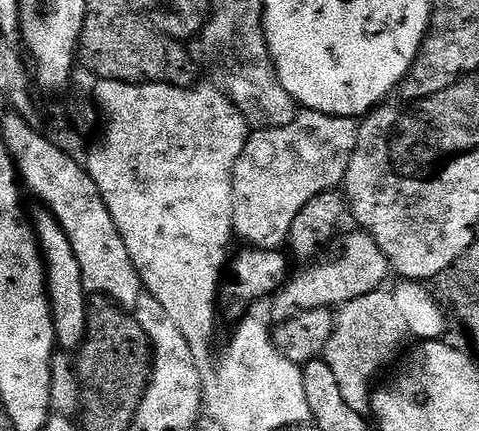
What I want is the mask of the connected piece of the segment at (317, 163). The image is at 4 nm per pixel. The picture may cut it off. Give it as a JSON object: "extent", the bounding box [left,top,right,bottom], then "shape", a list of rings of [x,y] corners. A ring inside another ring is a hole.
{"extent":[234,109,357,251],"shape":[[[305,109],[286,125],[255,130],[234,170],[234,235],[260,251],[281,248],[289,240],[296,213],[312,197],[343,186],[357,136],[355,120]]]}

